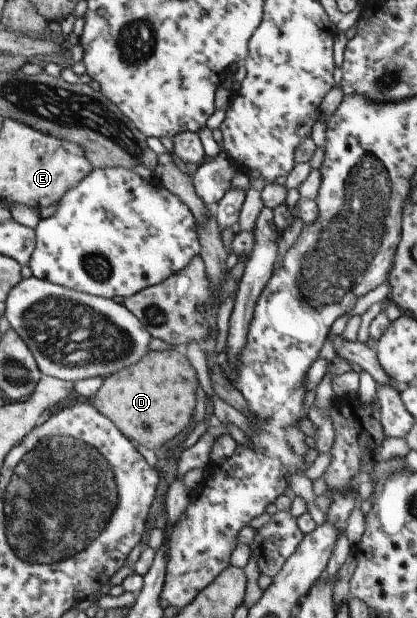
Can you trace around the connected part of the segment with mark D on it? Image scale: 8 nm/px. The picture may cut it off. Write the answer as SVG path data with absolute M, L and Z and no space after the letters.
M182 349L147 352L136 364L103 378L89 403L132 443L154 451L185 429L194 412L196 374Z

